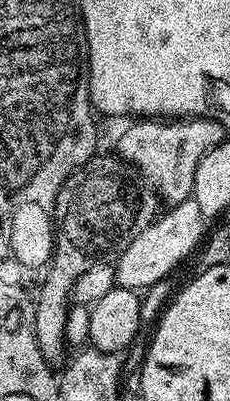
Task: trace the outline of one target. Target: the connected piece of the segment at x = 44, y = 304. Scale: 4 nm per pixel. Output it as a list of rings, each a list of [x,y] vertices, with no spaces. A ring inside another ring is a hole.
[[[98,153],[61,185],[53,209],[53,260],[35,304],[39,352],[50,364],[64,363],[73,286],[92,265],[118,256],[158,217],[159,197],[146,176],[116,153]]]

